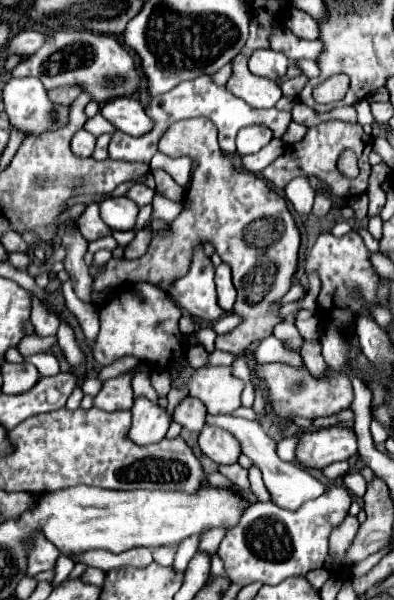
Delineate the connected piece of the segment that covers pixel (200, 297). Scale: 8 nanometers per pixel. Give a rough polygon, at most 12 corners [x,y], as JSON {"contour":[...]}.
{"contour":[[194,247],[166,293],[192,317],[216,321],[214,265]]}

